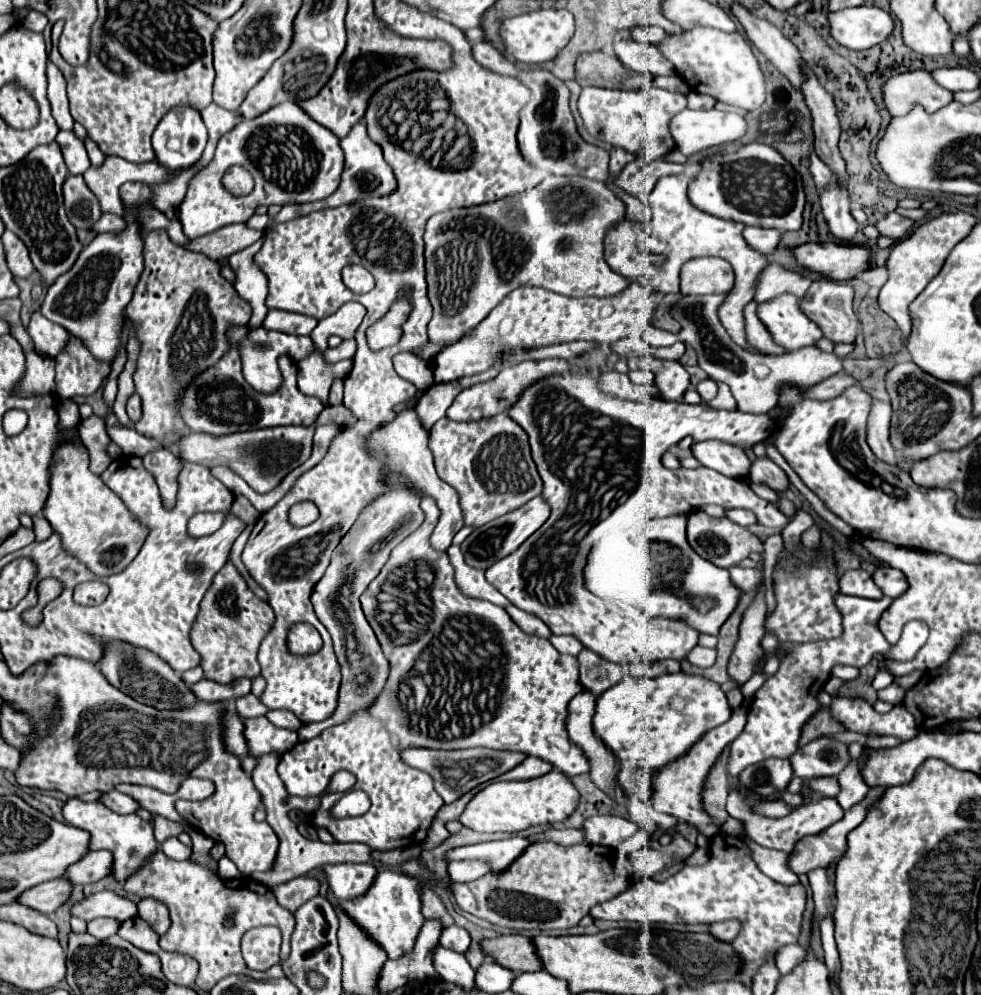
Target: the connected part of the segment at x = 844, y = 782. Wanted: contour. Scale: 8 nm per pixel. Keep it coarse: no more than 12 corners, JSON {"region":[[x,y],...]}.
{"region":[[851,743],[853,761],[837,777],[841,791],[835,799],[843,811],[869,791],[861,781],[857,757],[861,743]]}

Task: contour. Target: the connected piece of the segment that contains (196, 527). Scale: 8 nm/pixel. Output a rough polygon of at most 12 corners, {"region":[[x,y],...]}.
{"region":[[199,513],[189,519],[192,538],[215,533],[223,525],[223,513]]}

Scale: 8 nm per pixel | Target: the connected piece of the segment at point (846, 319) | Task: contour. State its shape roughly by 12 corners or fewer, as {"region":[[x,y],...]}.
{"region":[[813,281],[801,309],[835,343],[853,343],[851,285]]}

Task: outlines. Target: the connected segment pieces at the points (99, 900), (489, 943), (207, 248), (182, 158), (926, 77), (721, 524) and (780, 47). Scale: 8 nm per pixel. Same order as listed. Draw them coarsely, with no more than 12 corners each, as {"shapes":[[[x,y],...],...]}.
{"shapes":[[[99,891],[73,905],[83,921],[137,917],[137,905],[113,891]],[[523,935],[483,941],[495,961],[515,973],[541,971],[537,947]],[[229,225],[189,241],[213,261],[253,245],[261,231]],[[173,107],[153,133],[157,161],[193,165],[207,143],[201,113]],[[929,71],[887,79],[883,95],[893,117],[915,105],[933,113],[953,101]],[[705,513],[689,515],[687,541],[725,569],[763,541],[749,529]],[[743,5],[731,11],[749,41],[793,85],[801,87],[797,47]]]}

